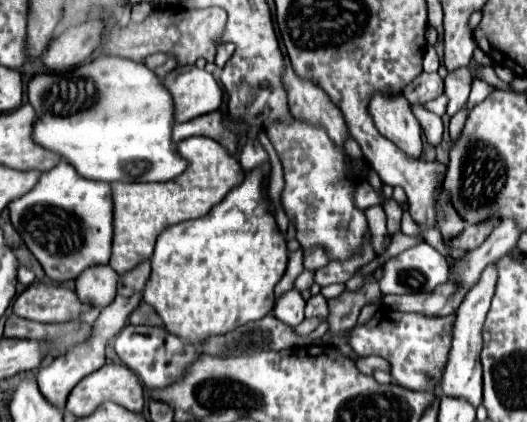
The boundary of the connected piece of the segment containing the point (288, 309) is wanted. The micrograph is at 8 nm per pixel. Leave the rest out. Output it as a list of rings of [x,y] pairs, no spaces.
[[[290,290],[276,302],[274,316],[288,326],[298,326],[304,320],[304,306],[306,306],[306,302],[300,296],[300,292]]]

